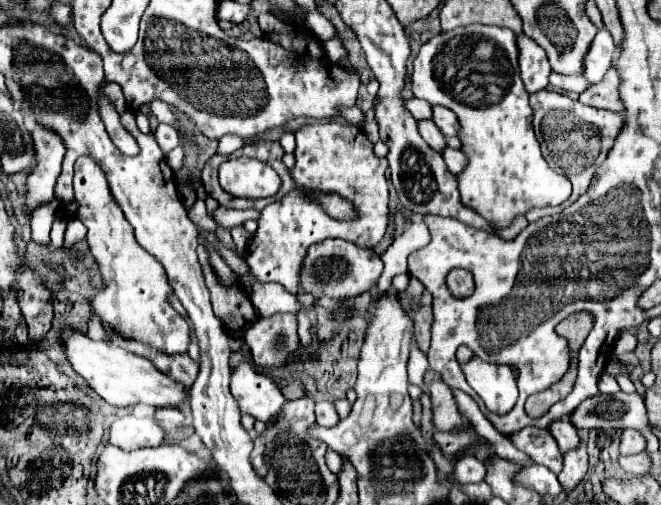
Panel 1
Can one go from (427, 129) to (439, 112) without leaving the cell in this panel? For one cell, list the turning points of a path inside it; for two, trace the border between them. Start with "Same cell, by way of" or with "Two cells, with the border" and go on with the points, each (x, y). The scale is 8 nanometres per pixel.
Two cells, with the border (431, 119), (435, 123), (435, 126), (437, 126), (437, 128), (444, 134), (445, 137)

